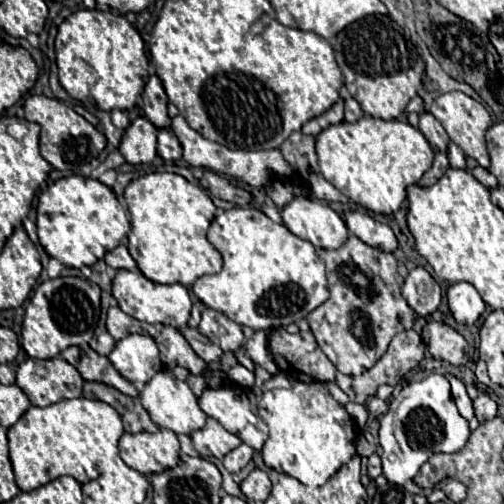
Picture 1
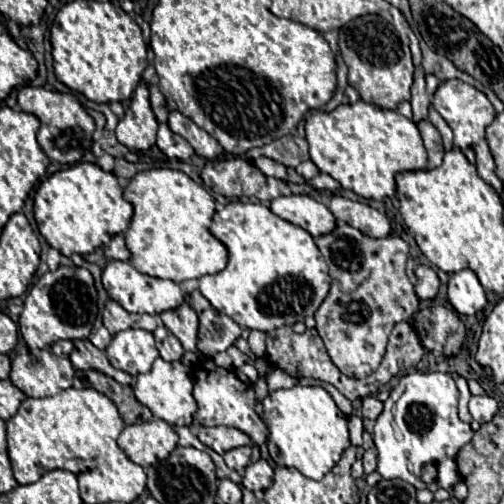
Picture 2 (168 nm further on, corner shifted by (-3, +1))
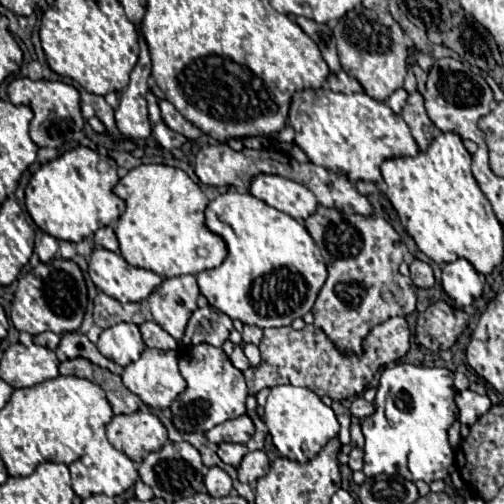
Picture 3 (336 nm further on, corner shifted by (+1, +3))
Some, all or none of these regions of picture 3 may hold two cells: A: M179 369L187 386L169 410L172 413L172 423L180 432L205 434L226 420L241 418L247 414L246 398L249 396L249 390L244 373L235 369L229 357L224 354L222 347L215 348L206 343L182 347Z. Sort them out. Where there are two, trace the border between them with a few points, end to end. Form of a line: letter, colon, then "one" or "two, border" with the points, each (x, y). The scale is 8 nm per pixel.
A: one

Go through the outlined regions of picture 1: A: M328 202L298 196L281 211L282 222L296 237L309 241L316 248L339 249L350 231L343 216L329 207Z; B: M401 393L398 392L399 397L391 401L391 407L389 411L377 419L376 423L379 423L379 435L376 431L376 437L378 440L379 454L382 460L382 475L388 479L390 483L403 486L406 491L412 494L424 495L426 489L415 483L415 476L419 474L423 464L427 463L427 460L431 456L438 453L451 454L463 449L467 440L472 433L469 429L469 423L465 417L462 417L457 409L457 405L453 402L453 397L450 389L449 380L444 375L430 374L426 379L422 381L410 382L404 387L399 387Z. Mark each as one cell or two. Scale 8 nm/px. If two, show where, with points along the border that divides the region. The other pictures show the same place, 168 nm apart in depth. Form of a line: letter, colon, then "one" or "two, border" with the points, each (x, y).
A: one
B: one

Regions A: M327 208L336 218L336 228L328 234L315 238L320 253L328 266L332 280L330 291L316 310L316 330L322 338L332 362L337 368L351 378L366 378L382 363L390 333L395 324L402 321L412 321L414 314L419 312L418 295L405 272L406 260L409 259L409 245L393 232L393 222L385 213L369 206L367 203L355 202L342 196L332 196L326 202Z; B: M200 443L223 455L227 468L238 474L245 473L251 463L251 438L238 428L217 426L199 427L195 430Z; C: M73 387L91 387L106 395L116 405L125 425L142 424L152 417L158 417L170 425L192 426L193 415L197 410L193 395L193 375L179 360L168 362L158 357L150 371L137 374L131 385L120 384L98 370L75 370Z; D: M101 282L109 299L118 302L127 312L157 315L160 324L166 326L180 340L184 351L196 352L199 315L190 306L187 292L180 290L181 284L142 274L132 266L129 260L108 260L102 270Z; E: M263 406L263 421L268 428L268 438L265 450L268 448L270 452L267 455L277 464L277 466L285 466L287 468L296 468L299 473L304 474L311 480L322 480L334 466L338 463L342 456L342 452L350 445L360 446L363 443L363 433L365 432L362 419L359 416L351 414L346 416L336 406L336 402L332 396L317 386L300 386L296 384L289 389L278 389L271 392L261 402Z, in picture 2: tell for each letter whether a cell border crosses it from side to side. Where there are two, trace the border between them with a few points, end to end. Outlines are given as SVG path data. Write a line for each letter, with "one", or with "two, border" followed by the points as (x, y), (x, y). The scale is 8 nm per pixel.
A: two, border (337, 221), (345, 221), (373, 237), (384, 237), (392, 232)
B: two, border (250, 445), (232, 447), (223, 455)
C: two, border (131, 385), (133, 395), (151, 411), (153, 416)
D: two, border (186, 293), (183, 300), (176, 307), (162, 311), (157, 315)
E: two, border (347, 416), (347, 432), (351, 444)

